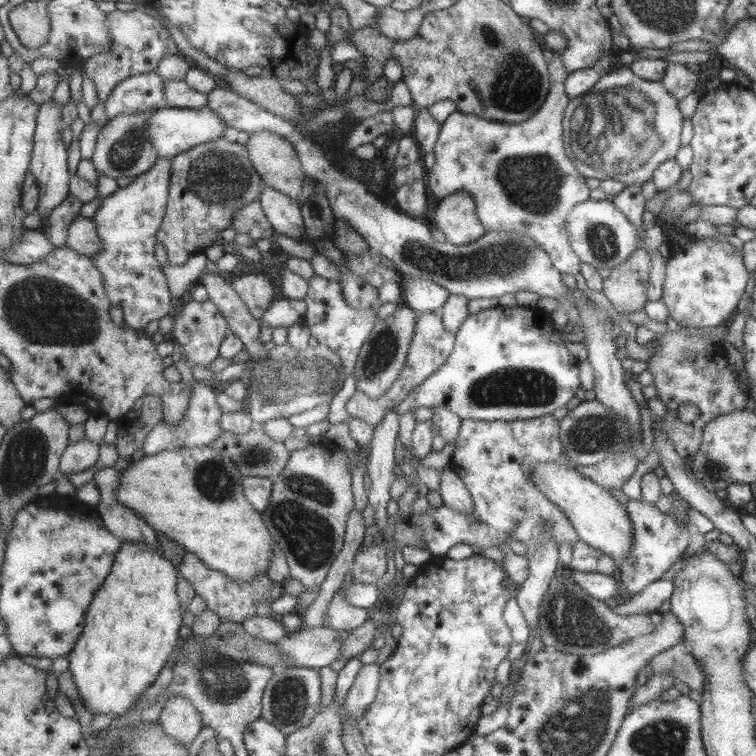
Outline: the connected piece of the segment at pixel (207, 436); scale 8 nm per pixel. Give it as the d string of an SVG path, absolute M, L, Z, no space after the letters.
M196 382L187 416L181 421L181 424L161 421L155 430L147 436L145 447L143 447L146 455L156 455L162 450L175 449L176 447L192 448L213 445L224 433L222 425L224 412L218 403L218 393L219 390L213 383Z

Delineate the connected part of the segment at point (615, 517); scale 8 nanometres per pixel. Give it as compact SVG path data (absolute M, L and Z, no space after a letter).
M556 462L538 464L530 477L536 489L567 515L579 541L610 556L616 566L628 555L633 544L632 524L626 508L611 496L608 489Z

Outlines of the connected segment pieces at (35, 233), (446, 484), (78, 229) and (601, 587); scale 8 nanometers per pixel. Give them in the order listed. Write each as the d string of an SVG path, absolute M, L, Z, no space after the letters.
M27 229L21 243L6 252L7 262L18 265L30 265L43 260L46 256L57 252L58 246L51 244L43 230Z
M450 466L440 471L438 493L443 504L450 506L453 510L465 515L472 511L472 498L469 496L469 491Z
M79 216L71 225L66 246L90 257L101 254L104 250L103 242L97 234L97 225L92 218L83 216Z
M569 571L568 577L579 585L591 598L603 601L605 598L620 598L620 585L616 575Z

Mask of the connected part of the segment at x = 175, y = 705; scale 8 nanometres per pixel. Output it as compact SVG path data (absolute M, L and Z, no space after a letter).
M174 696L167 702L160 723L167 734L188 747L200 735L205 725L197 708L183 696Z

